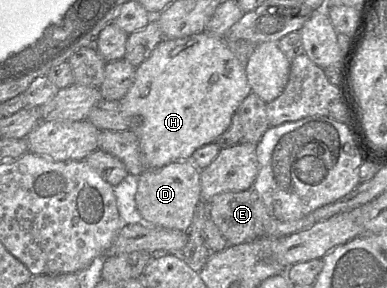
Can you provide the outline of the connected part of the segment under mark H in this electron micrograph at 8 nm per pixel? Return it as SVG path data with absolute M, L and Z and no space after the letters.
M206 31L177 39L162 39L149 57L136 67L134 82L119 101L129 116L139 116L141 124L131 128L139 139L146 168L156 169L191 157L198 148L215 142L230 126L233 115L251 93L245 68L227 46L224 37Z

